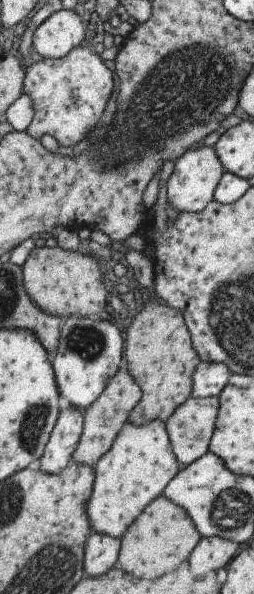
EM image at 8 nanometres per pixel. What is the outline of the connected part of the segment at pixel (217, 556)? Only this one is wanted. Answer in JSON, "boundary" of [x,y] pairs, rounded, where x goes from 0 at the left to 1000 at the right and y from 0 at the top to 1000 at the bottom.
{"boundary":[[[866,902],[791,906],[756,933],[740,936],[740,953],[764,970],[803,970],[819,963],[886,955],[937,923],[937,912],[913,912],[898,906]]]}

